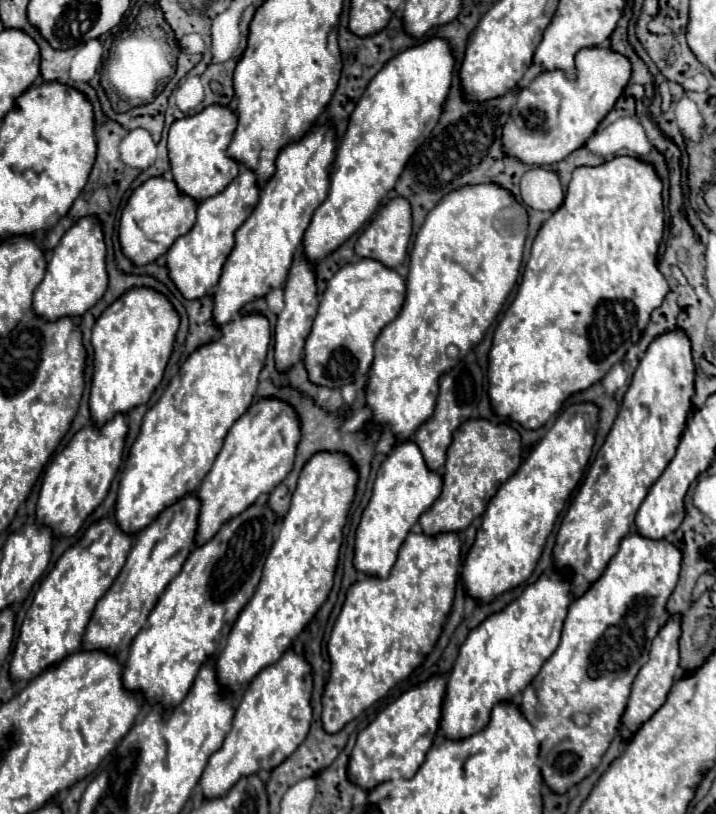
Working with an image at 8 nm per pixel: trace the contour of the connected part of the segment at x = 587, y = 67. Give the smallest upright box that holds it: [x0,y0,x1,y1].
[502,48,630,164]

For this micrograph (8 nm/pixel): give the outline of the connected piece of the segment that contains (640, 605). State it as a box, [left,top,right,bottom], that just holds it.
[526,532,680,794]

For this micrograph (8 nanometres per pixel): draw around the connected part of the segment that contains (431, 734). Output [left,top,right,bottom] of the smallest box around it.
[348,676,446,792]

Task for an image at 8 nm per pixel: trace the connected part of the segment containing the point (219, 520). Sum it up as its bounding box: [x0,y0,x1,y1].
[194,398,298,544]

